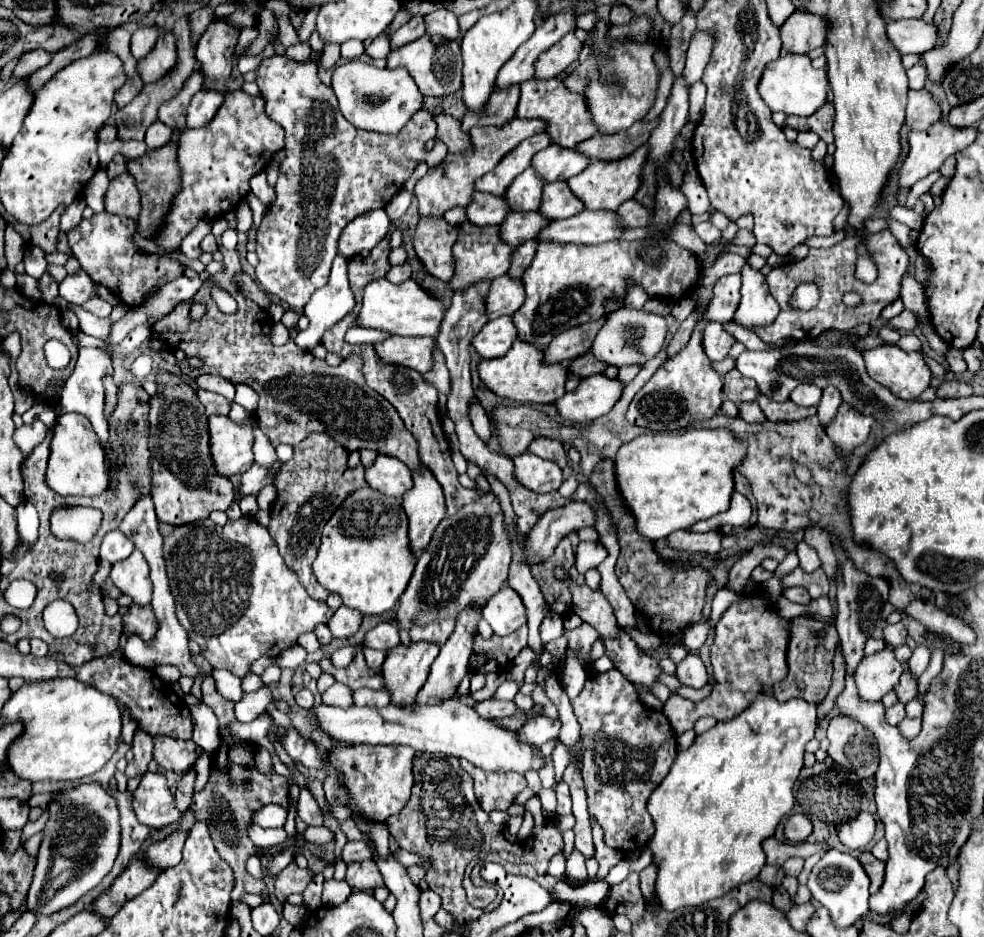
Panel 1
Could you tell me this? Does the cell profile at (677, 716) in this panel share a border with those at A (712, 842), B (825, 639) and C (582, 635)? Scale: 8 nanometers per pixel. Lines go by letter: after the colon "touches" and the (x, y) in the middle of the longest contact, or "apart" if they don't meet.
A: touches (744, 709)
B: touches (786, 657)
C: apart

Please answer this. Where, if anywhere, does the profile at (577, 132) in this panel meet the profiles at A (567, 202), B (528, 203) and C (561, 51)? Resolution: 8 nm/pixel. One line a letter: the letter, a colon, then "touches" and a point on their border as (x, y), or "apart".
A: apart
B: apart
C: touches (546, 78)

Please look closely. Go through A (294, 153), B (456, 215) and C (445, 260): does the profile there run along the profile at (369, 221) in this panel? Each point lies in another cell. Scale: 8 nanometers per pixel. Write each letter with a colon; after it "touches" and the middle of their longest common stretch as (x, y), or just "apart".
A: touches (350, 221)
B: apart
C: apart

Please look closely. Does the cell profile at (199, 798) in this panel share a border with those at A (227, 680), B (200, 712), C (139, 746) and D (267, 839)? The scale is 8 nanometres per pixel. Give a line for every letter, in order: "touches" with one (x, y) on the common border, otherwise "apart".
A: touches (219, 692)
B: touches (217, 723)
C: apart
D: touches (258, 845)

